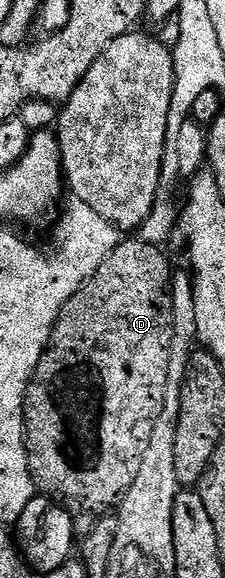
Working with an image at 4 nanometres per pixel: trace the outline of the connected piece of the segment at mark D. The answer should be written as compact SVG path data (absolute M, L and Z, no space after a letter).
M137 237L122 240L121 244L108 255L107 260L103 261L96 273L80 287L79 292L75 293L75 296L71 297L71 300L67 301L67 305L60 311L48 345L45 346L43 357L40 358L39 365L36 366L36 371L32 375L32 381L25 391L25 448L28 449L28 465L33 473L34 486L44 496L55 499L68 507L70 512L82 511L85 515L100 517L110 510L108 507L116 508L120 504L135 481L140 466L143 465L143 453L147 453L152 430L155 429L157 419L161 416L165 403L170 347L174 335L171 295L173 272L171 273L171 265L162 251L164 250L158 244L149 243Z

